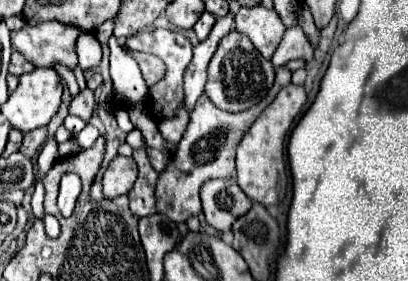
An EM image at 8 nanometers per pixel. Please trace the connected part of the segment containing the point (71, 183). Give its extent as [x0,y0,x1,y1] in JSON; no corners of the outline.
[57,174,81,218]

